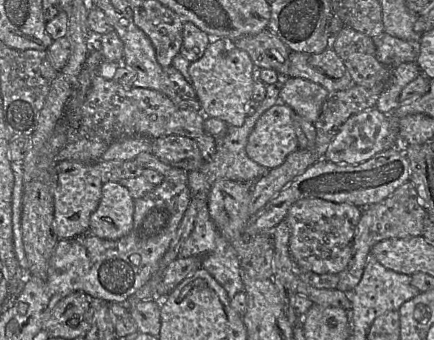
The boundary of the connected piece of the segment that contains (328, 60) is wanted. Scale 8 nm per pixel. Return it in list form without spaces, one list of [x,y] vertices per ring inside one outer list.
[[[333,48],[316,54],[291,51],[289,77],[300,77],[317,83],[329,93],[355,85],[347,68]]]

